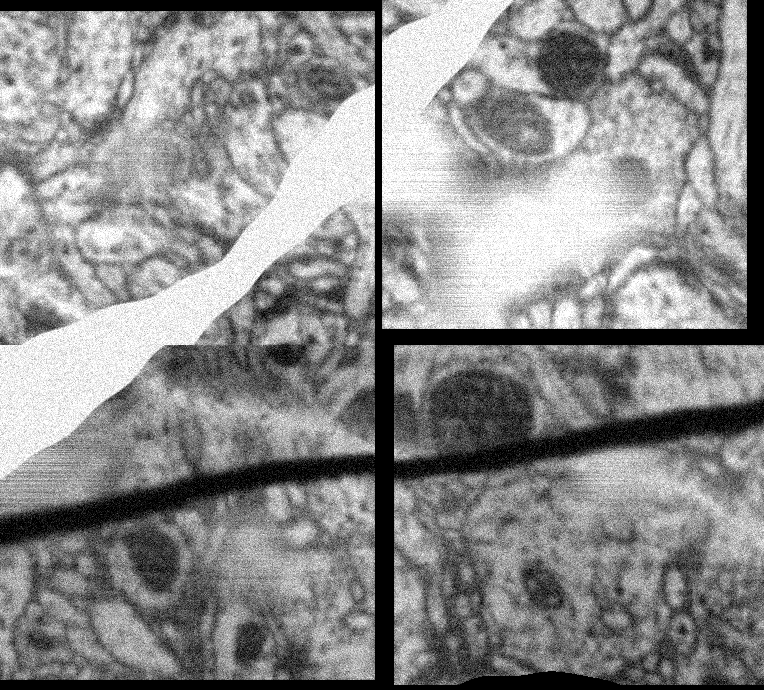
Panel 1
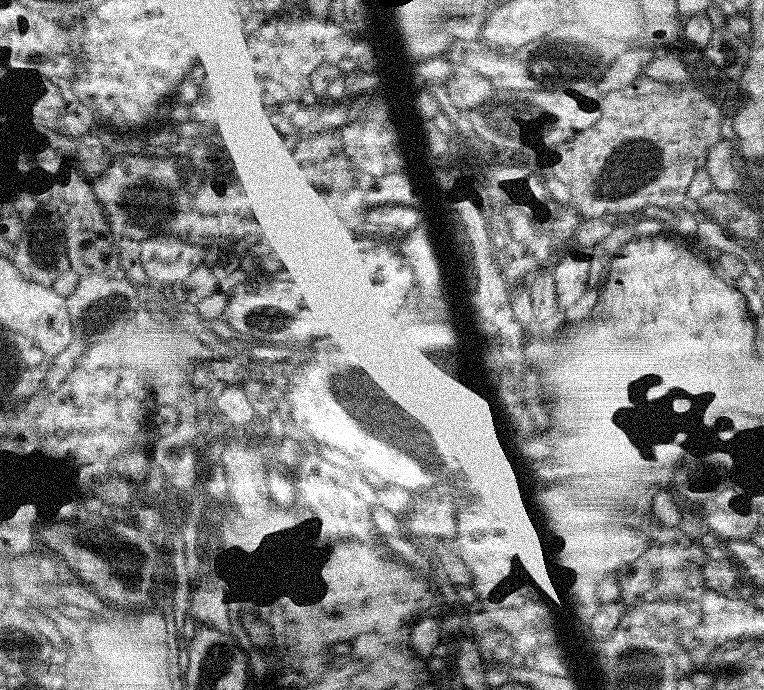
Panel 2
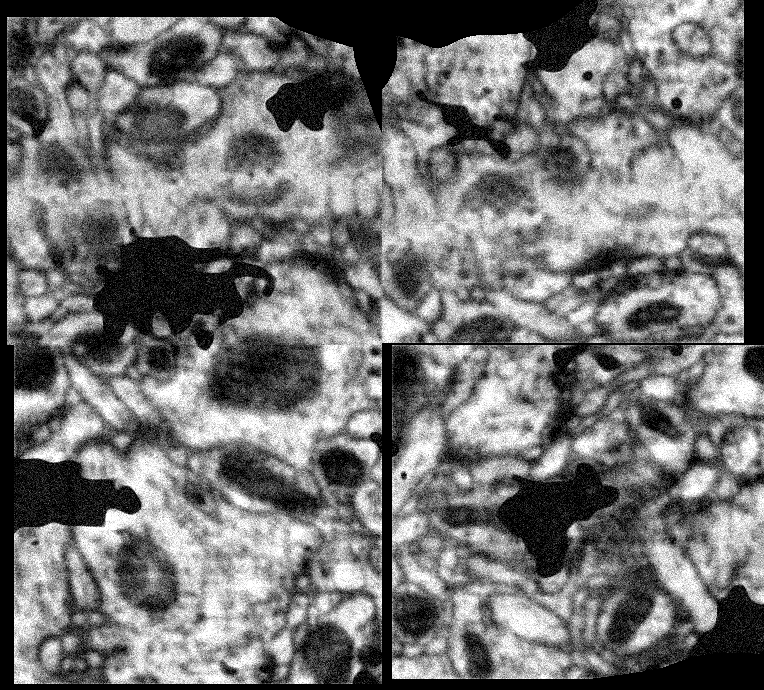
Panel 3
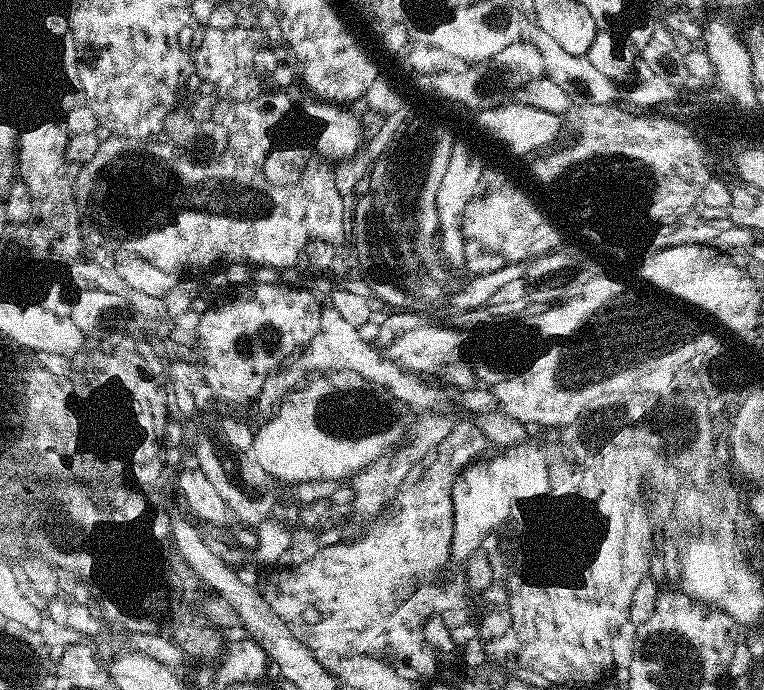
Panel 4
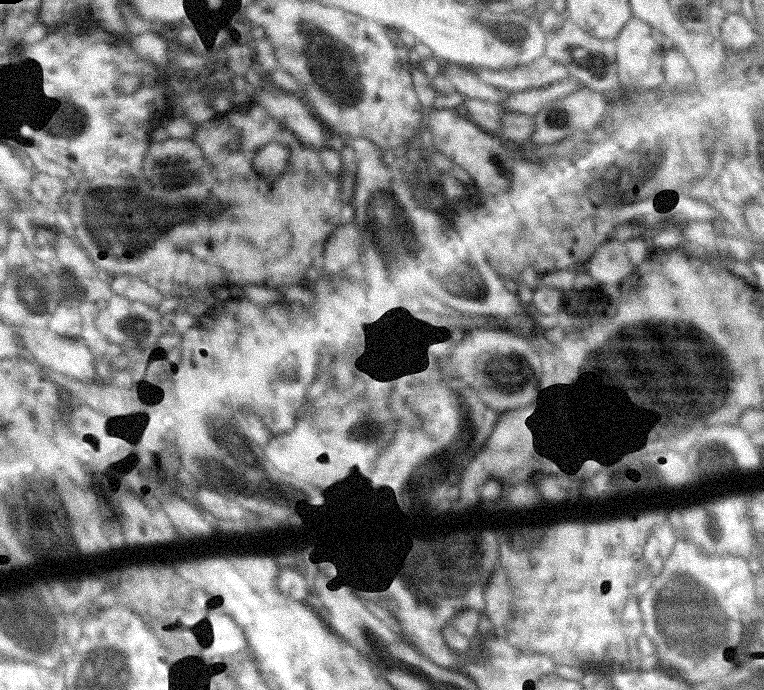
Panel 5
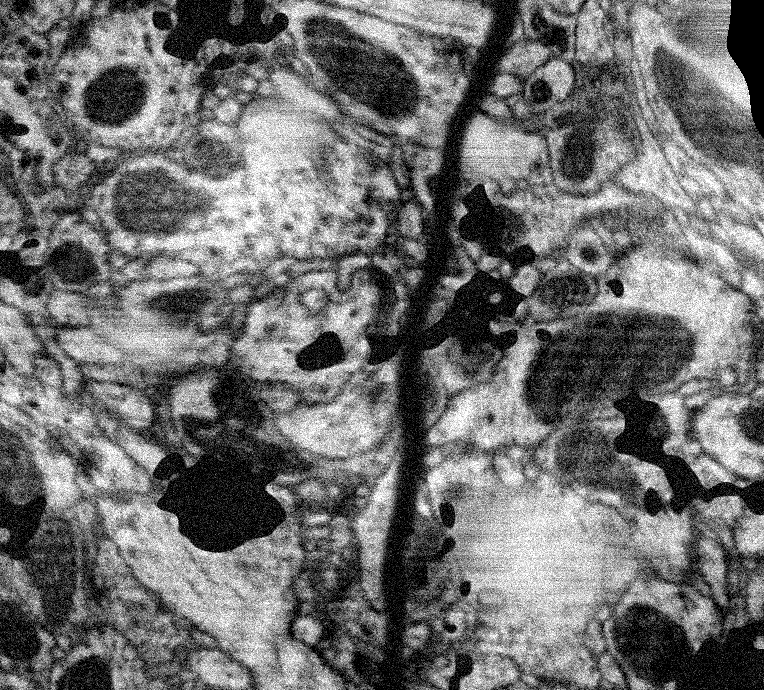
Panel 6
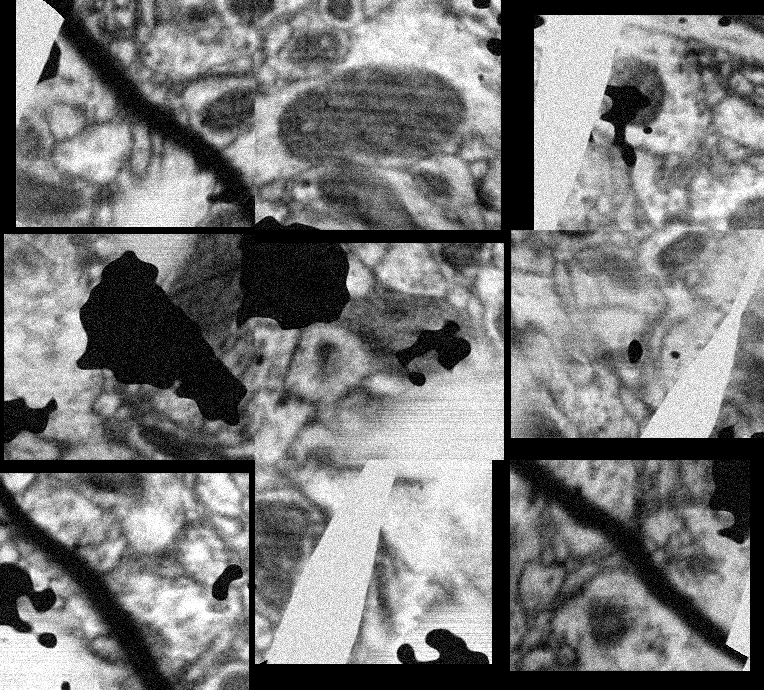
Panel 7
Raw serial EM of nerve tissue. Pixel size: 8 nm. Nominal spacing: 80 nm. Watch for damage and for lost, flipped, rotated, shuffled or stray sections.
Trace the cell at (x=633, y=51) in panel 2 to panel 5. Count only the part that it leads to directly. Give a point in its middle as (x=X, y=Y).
(x=531, y=102)

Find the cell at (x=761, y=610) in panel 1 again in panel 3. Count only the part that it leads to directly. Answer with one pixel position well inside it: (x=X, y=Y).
(x=339, y=639)

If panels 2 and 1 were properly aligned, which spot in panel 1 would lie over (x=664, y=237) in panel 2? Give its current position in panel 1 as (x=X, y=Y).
(x=663, y=266)

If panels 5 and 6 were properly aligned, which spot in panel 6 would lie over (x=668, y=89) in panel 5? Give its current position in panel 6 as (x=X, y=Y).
(x=614, y=55)

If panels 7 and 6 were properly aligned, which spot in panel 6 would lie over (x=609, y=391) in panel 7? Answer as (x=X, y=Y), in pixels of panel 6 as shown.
(x=65, y=391)

